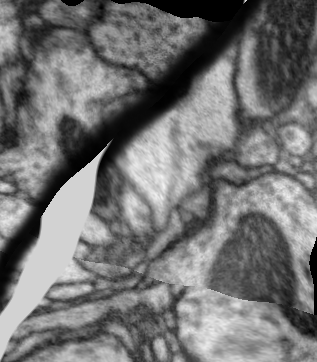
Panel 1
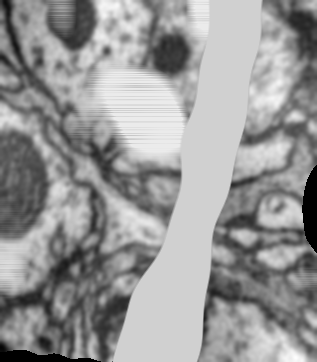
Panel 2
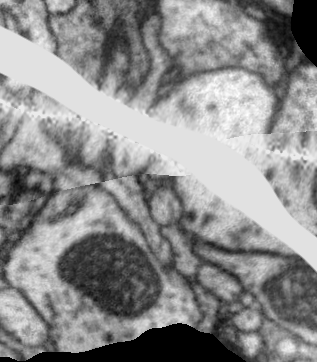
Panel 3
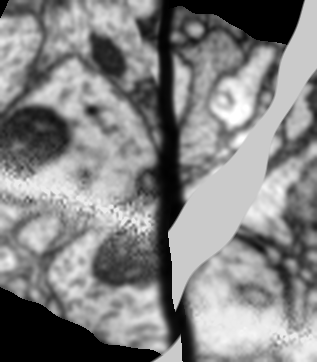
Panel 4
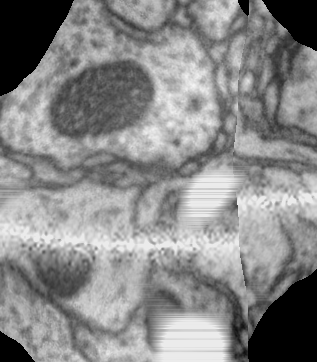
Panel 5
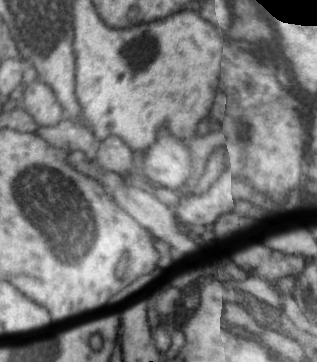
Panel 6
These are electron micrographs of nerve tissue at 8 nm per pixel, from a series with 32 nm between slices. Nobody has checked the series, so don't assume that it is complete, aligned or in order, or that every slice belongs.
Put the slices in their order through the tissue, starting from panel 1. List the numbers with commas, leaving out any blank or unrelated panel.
1, 5, 4, 2, 6, 3

